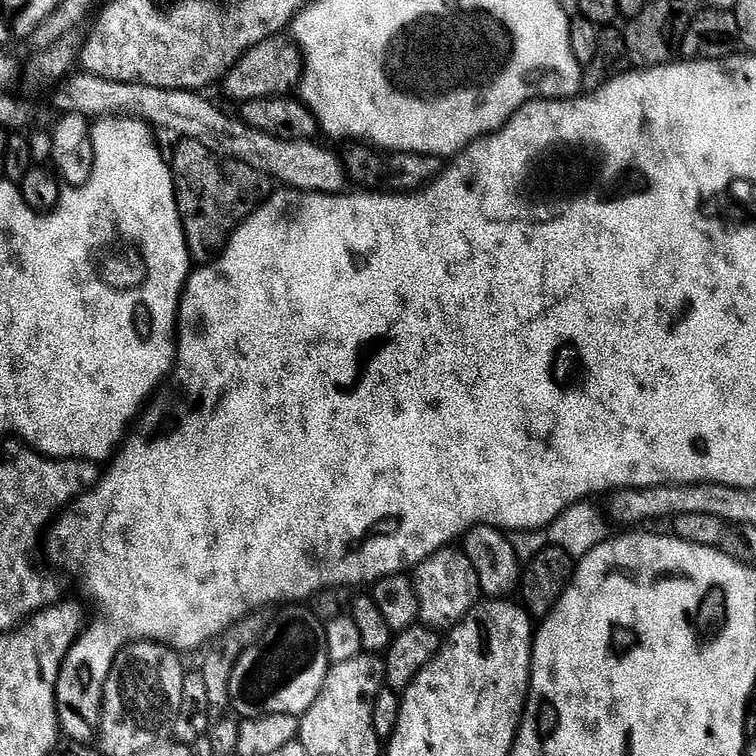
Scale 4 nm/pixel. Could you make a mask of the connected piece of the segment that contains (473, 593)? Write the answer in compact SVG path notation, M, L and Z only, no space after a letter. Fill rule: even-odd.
M456 546L442 548L428 557L415 569L414 583L420 599L420 620L437 630L448 630L459 624L464 615L476 607L482 596L480 575L472 565L472 559Z

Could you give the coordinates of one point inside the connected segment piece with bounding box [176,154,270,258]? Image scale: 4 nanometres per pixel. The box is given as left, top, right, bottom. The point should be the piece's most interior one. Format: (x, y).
(212, 210)

